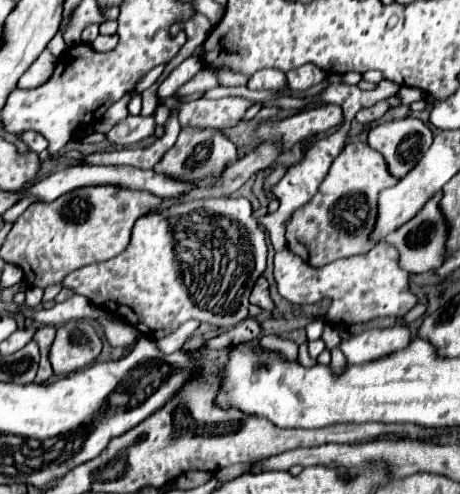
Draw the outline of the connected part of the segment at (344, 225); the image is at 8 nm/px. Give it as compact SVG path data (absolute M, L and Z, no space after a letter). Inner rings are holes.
M367 141L347 145L333 161L317 195L291 215L287 223L287 247L315 267L369 251L375 245L369 241L369 233L377 217L377 193L395 183L397 179L389 177L385 159Z

